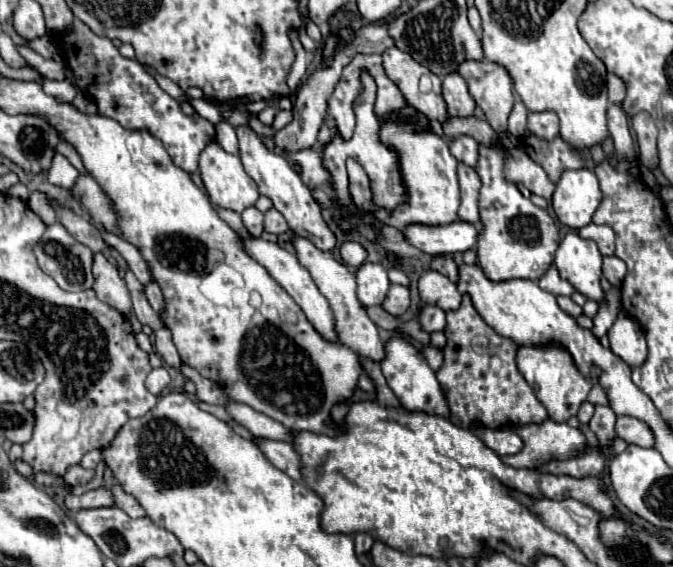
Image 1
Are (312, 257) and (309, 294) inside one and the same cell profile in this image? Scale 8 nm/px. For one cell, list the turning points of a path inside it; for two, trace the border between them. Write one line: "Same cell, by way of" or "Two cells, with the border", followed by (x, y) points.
Two cells, with the border (294, 252), (299, 263), (309, 270), (319, 291), (329, 302), (336, 319), (336, 330), (340, 342)

